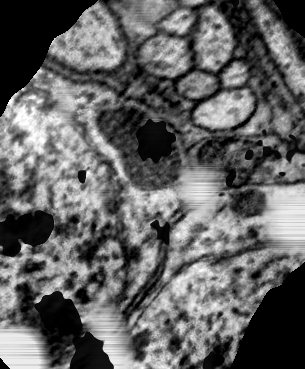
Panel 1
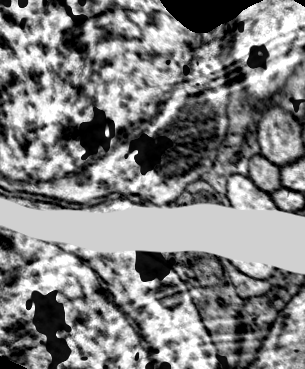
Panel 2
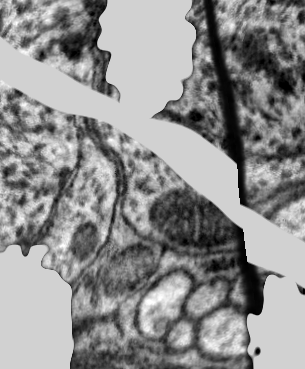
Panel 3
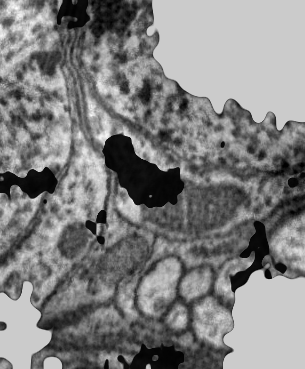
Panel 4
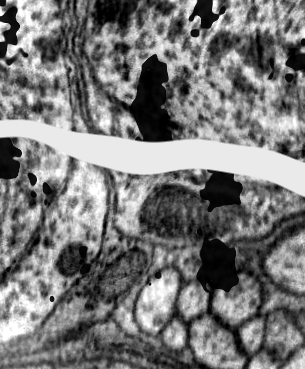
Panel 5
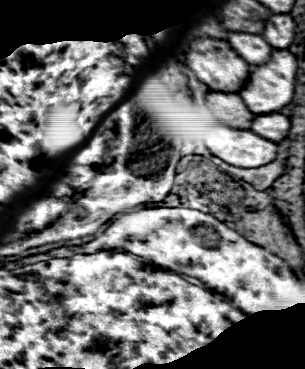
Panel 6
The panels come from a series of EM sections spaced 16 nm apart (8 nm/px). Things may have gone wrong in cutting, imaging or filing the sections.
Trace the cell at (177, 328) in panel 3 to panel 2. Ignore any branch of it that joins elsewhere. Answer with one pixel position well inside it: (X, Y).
(291, 201)

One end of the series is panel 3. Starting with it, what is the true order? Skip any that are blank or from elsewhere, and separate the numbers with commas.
3, 4, 5, 1, 2, 6

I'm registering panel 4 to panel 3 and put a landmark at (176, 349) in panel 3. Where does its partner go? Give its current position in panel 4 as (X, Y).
(175, 329)

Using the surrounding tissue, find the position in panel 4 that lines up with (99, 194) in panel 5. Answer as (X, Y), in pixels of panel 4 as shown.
(100, 177)

